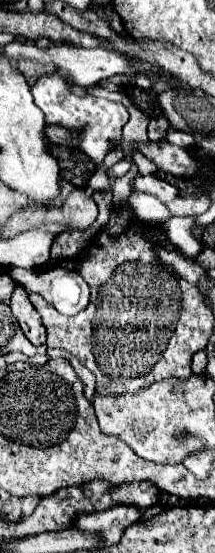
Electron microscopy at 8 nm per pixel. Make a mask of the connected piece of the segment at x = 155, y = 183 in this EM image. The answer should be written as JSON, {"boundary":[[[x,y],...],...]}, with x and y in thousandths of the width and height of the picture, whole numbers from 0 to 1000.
{"boundary":[[[637,316],[637,320],[619,324],[619,335],[628,335],[628,345],[637,345],[637,349],[702,349],[702,353],[740,356],[758,367],[805,363],[805,360],[833,356],[833,349],[842,349],[842,342],[833,342],[823,335],[795,335],[795,331],[740,324],[740,320],[721,320],[721,316],[674,316],[674,320]]]}

